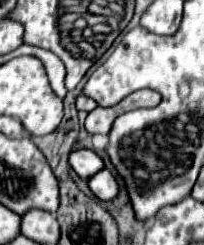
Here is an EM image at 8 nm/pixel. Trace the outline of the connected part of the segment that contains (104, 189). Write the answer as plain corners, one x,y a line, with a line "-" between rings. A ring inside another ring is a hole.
102,169
100,173
96,173
94,177
88,179
88,185
92,189
92,193
102,199
102,201
112,201
118,197
120,193
120,187
118,187
118,181
114,179
114,175
108,171
108,169

